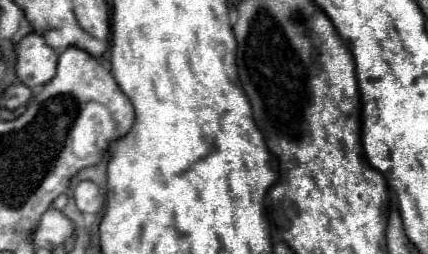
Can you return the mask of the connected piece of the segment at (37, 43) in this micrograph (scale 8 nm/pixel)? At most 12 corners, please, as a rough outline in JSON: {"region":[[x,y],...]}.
{"region":[[42,36],[16,46],[16,76],[32,90],[56,74],[58,52]]}

